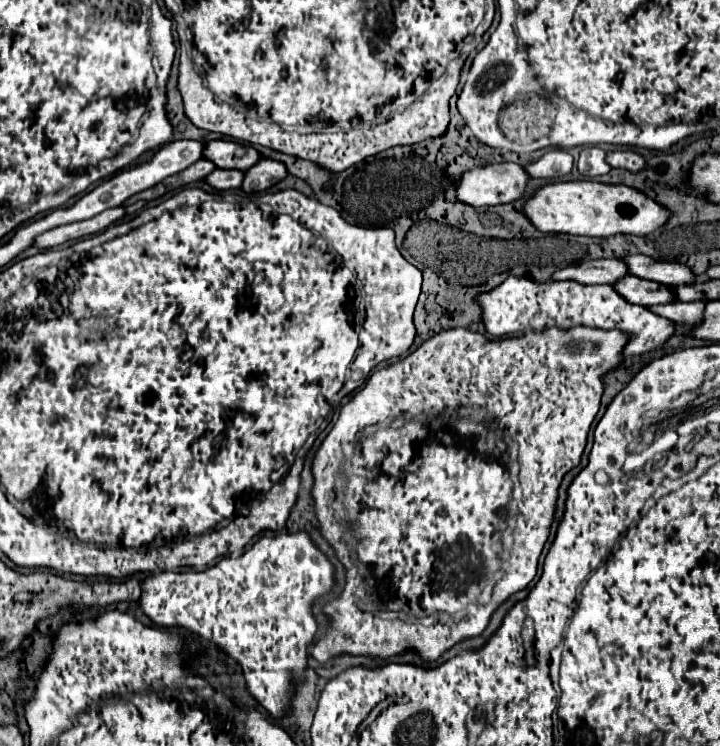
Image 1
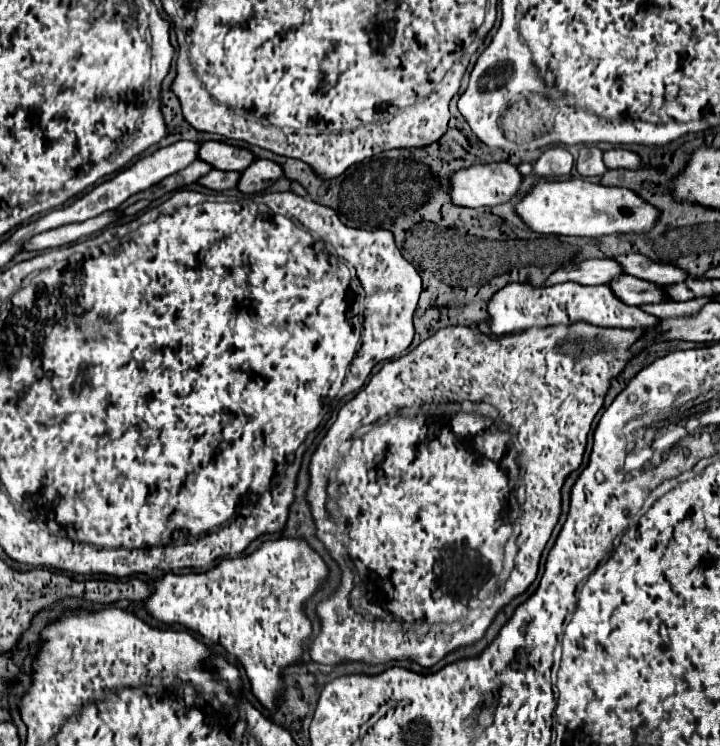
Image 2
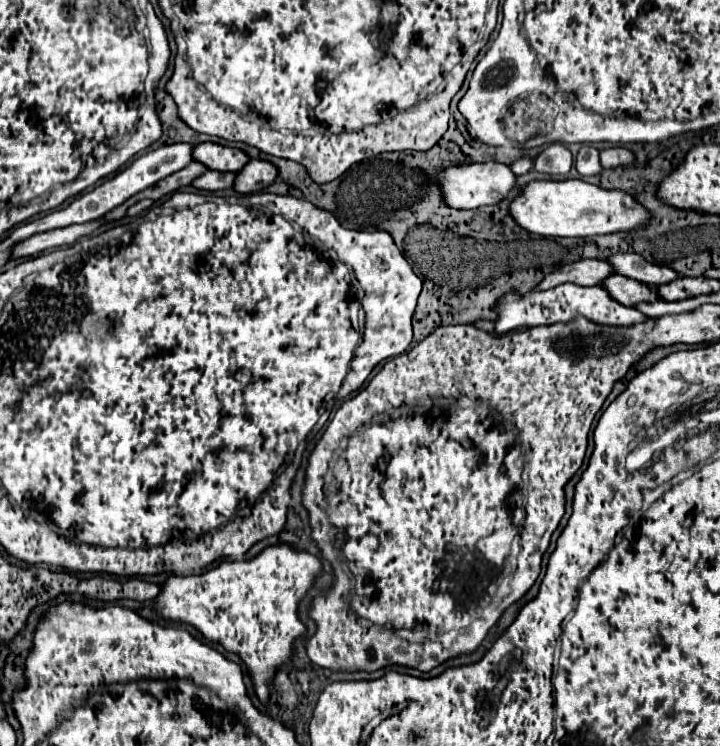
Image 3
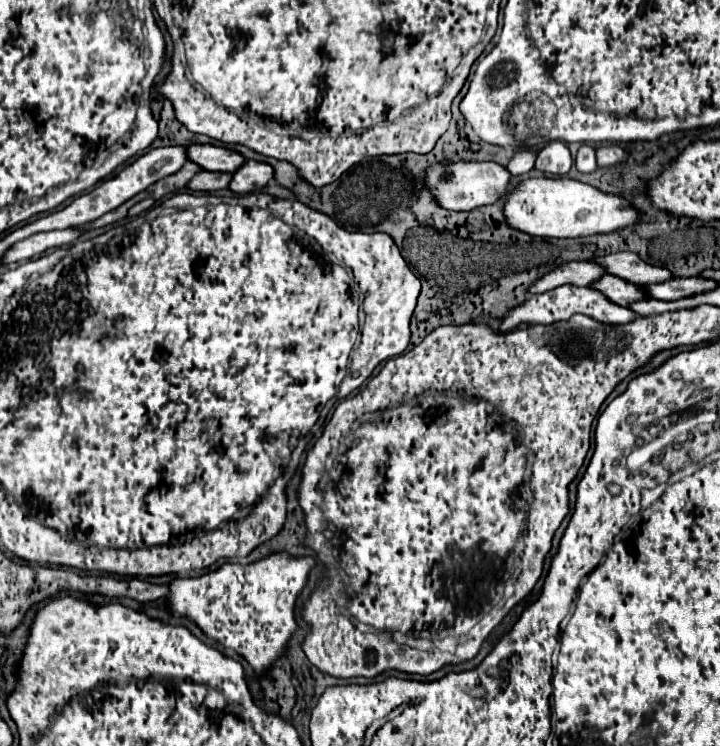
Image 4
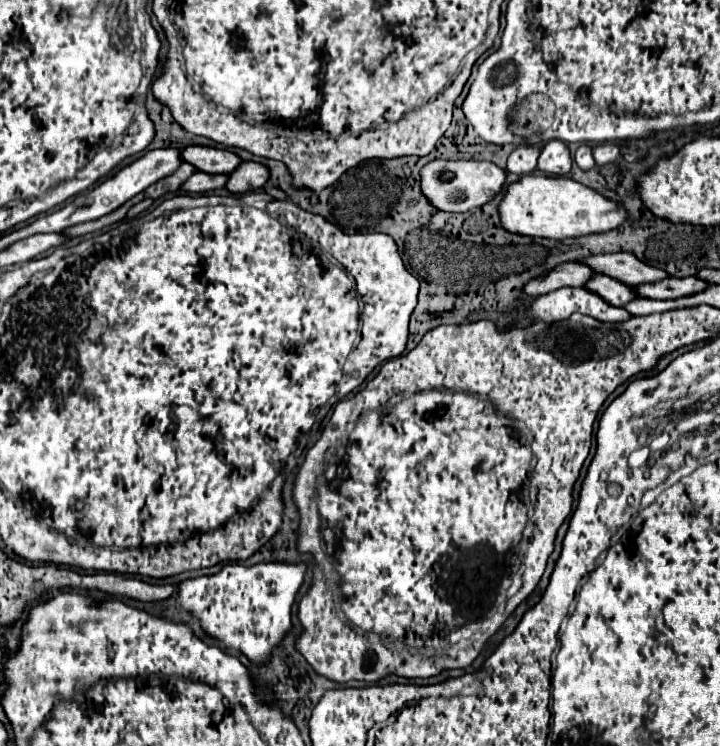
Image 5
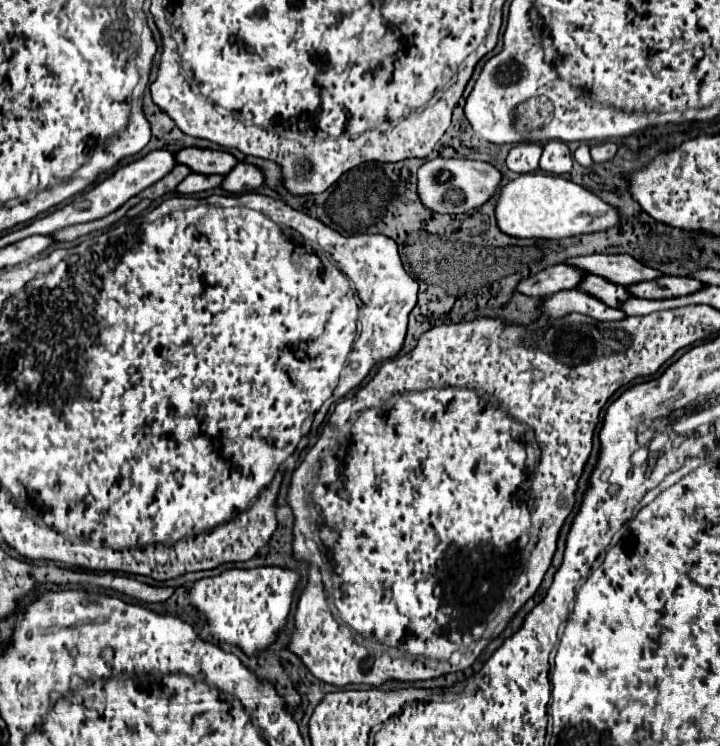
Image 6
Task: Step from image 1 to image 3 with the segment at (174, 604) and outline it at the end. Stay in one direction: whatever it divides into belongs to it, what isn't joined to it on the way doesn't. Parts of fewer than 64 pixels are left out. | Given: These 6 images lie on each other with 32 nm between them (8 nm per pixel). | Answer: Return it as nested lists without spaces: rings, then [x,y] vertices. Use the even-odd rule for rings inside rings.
[[[288,544],[270,546],[260,556],[248,562],[222,562],[218,568],[200,576],[170,576],[162,586],[162,594],[156,598],[156,610],[170,620],[188,622],[198,628],[208,640],[220,642],[226,650],[238,654],[254,680],[256,694],[262,702],[268,702],[268,684],[274,682],[274,672],[280,664],[288,662],[294,654],[292,642],[306,632],[298,618],[298,602],[312,586],[316,574],[320,574],[320,558],[308,552],[298,552]]]

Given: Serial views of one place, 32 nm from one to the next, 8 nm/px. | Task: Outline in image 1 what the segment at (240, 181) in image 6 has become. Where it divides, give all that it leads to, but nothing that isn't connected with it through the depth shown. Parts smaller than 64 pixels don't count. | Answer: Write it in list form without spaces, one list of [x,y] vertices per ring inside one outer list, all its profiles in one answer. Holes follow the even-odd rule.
[[[262,158],[262,160],[258,160],[258,164],[248,168],[248,172],[244,172],[244,180],[242,180],[240,188],[246,194],[264,192],[286,176],[288,176],[288,172],[286,172],[286,166],[282,162]]]

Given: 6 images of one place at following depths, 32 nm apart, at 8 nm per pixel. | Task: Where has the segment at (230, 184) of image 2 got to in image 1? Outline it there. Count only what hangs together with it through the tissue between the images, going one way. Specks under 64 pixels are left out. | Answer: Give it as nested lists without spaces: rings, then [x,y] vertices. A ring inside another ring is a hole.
[[[216,168],[214,174],[210,174],[206,178],[206,184],[216,188],[216,190],[230,190],[230,188],[238,188],[242,184],[244,172],[240,170],[220,170]]]

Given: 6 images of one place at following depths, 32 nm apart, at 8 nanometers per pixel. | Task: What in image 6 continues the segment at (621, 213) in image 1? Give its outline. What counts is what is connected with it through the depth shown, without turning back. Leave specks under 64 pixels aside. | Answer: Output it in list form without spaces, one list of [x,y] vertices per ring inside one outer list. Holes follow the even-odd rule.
[[[520,174],[500,188],[494,204],[498,228],[514,238],[544,238],[558,240],[598,230],[608,230],[618,222],[618,212],[604,204],[596,194],[578,184],[548,174]]]

